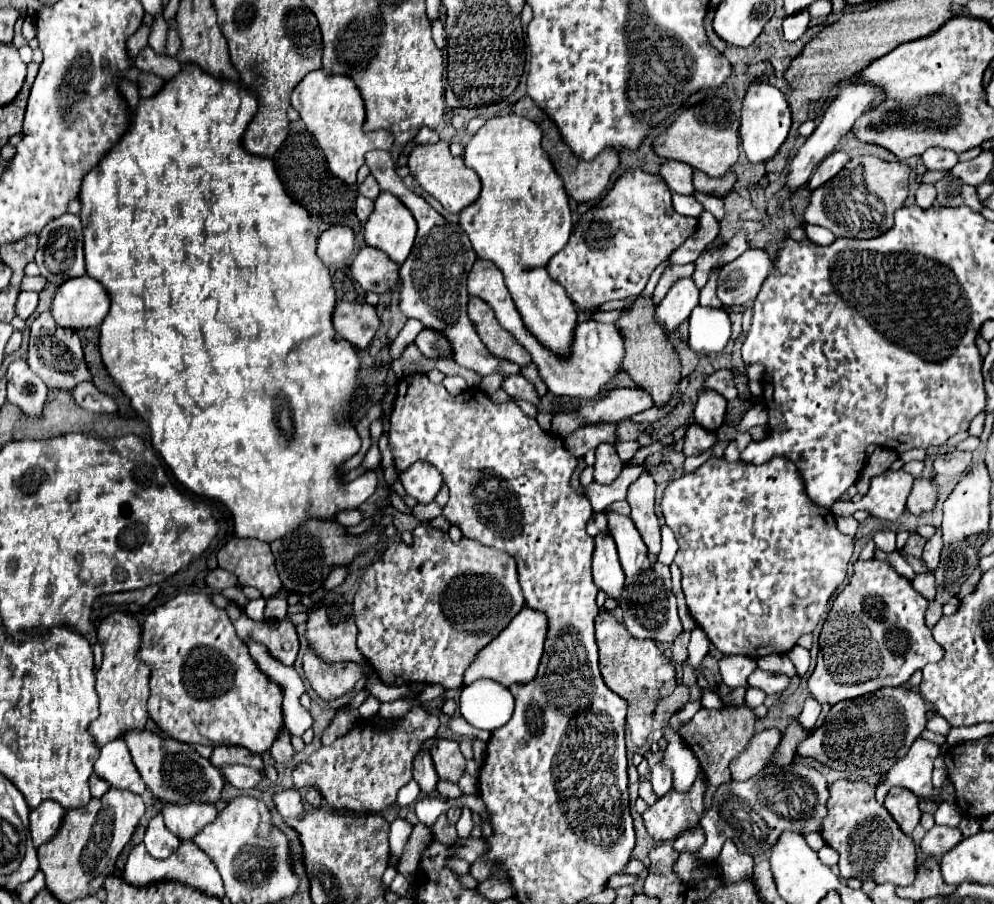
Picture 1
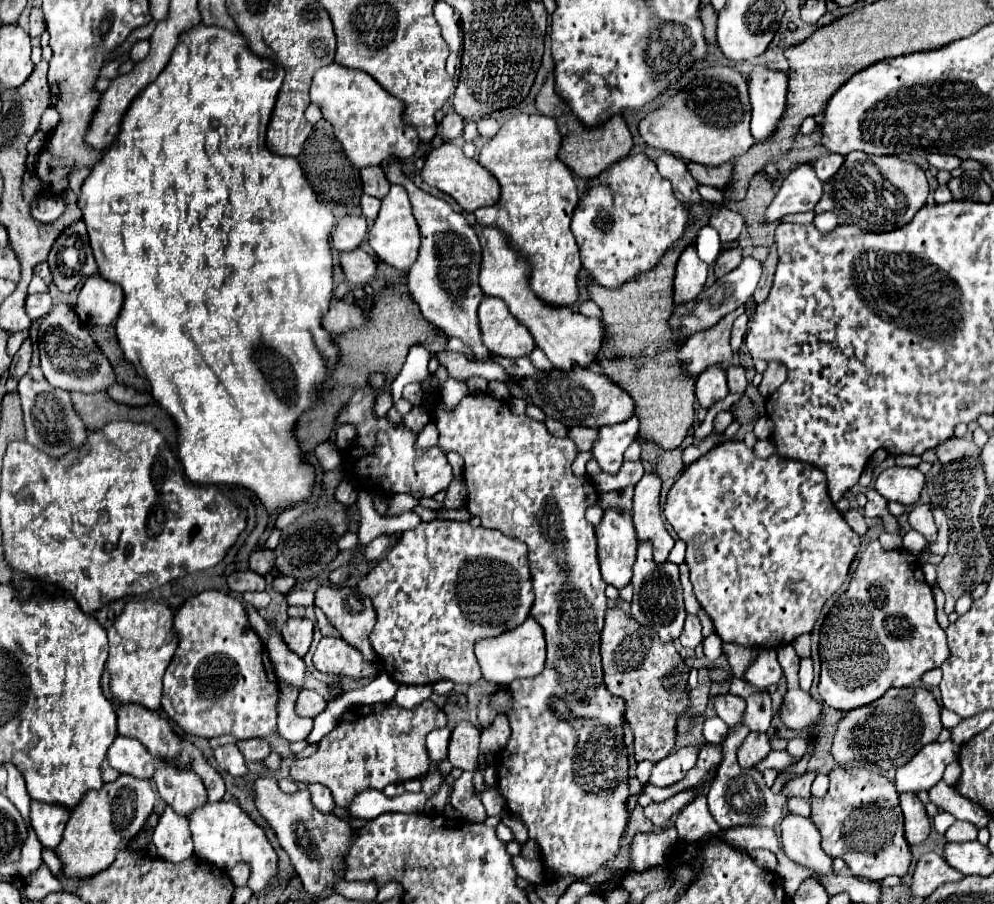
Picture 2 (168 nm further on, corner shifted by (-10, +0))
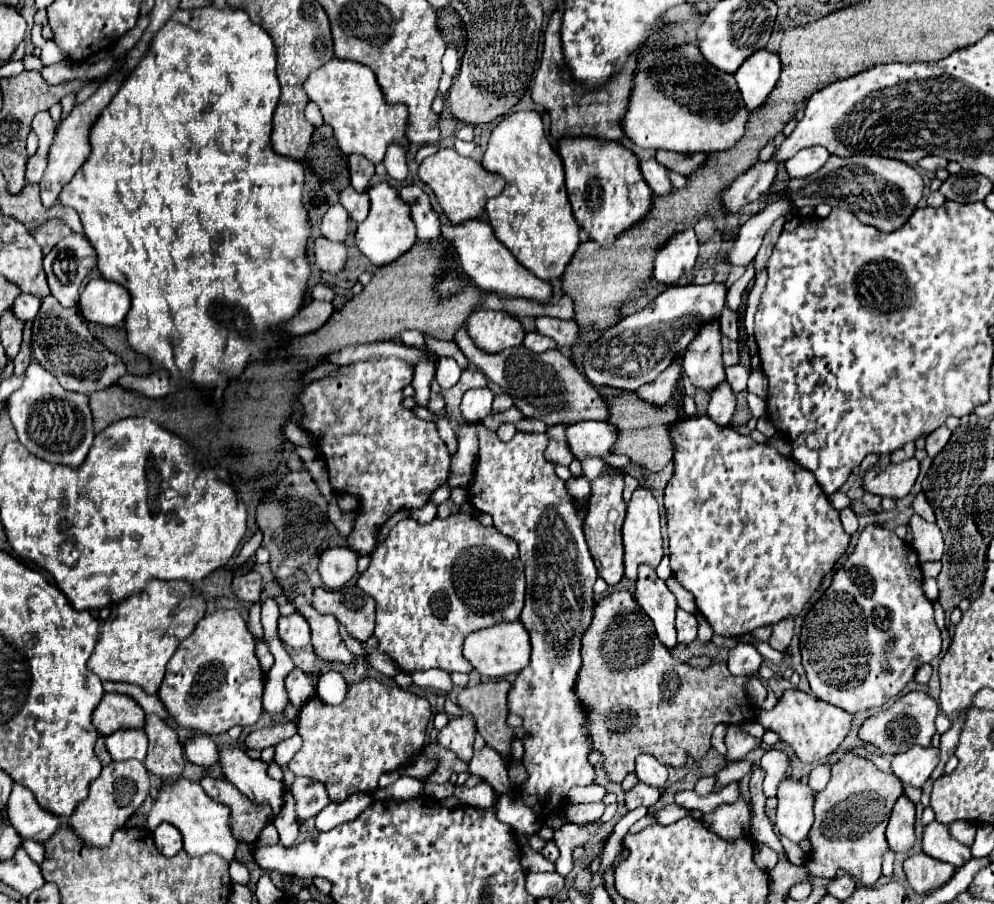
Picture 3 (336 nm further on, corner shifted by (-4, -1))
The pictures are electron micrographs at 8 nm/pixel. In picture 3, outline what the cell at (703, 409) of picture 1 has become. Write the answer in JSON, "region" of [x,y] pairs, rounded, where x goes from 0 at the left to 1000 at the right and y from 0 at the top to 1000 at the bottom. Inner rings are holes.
{"region":[[[721,356],[709,358],[687,389],[687,409],[701,431],[719,431],[729,420],[725,398],[725,367]]]}

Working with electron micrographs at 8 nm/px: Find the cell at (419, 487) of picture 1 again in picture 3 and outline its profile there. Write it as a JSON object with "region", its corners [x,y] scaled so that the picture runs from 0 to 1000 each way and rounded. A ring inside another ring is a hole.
{"region":[[[375,396],[345,405],[337,418],[313,423],[303,445],[307,460],[303,471],[323,482],[321,498],[329,509],[331,531],[337,544],[349,544],[363,553],[351,604],[371,613],[377,606],[379,584],[399,564],[426,562],[434,544],[452,529],[452,498],[440,482],[438,467],[422,465],[403,451],[403,429],[413,425],[415,409],[401,396]]]}

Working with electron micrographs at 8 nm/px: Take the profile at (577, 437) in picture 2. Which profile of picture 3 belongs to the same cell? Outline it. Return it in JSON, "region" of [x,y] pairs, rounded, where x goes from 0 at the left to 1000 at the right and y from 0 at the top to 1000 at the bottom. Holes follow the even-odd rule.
{"region":[[[568,469],[554,471],[550,476],[550,482],[552,482],[552,493],[548,498],[548,507],[558,513],[572,515],[578,507],[576,507],[576,502],[572,502],[572,493],[568,489]]]}

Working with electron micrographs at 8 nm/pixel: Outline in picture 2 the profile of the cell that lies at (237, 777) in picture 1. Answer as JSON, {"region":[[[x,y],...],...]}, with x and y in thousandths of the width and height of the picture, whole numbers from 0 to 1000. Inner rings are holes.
{"region":[[[222,824],[214,829],[214,840],[220,846],[220,851],[232,855],[234,860],[242,860],[248,855],[246,848],[246,840],[242,835],[242,831],[238,829],[238,824]]]}

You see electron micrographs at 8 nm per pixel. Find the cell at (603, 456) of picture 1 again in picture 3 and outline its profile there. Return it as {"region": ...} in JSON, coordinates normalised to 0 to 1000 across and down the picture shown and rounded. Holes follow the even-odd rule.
{"region":[[[580,467],[570,473],[570,489],[580,509],[609,507],[621,489],[621,473],[615,467]]]}

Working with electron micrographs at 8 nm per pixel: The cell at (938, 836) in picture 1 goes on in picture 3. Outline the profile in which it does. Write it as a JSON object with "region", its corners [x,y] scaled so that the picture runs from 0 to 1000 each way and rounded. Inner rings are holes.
{"region":[[[963,907],[955,912],[955,920],[959,923],[961,929],[965,929],[971,936],[977,936],[979,927],[981,927],[981,909],[971,909],[971,907]]]}

